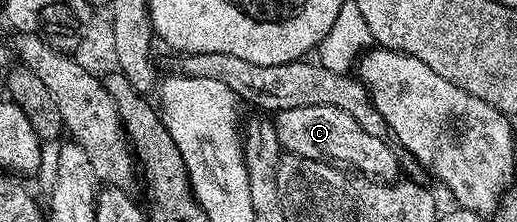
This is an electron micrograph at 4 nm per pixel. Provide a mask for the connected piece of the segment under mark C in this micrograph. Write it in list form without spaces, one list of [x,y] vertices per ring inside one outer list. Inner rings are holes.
[[[313,104],[313,108],[285,108],[274,115],[273,121],[279,145],[287,154],[342,164],[360,175],[387,184],[400,177],[400,155],[395,155],[383,138],[365,132],[365,128],[361,128],[361,124],[341,108],[325,104]]]

